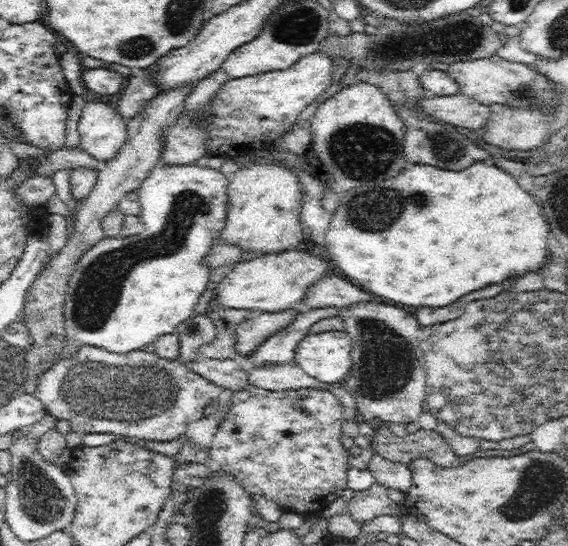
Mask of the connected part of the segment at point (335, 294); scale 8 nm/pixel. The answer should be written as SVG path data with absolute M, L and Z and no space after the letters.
M322 276L306 288L305 303L311 309L344 309L360 302L372 302L372 294L362 292L351 280L336 276Z

